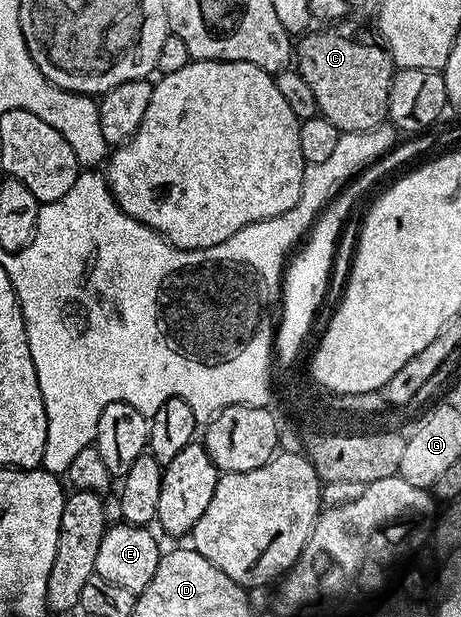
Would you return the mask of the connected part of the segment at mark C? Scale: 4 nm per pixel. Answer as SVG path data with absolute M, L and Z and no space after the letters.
M330 24L322 28L326 30L315 29L307 33L299 41L303 42L296 46L296 68L312 90L312 96L316 96L319 115L327 118L338 131L375 130L387 121L388 92L392 88L396 69L394 59L381 41L373 42L360 27L346 25L350 24Z

